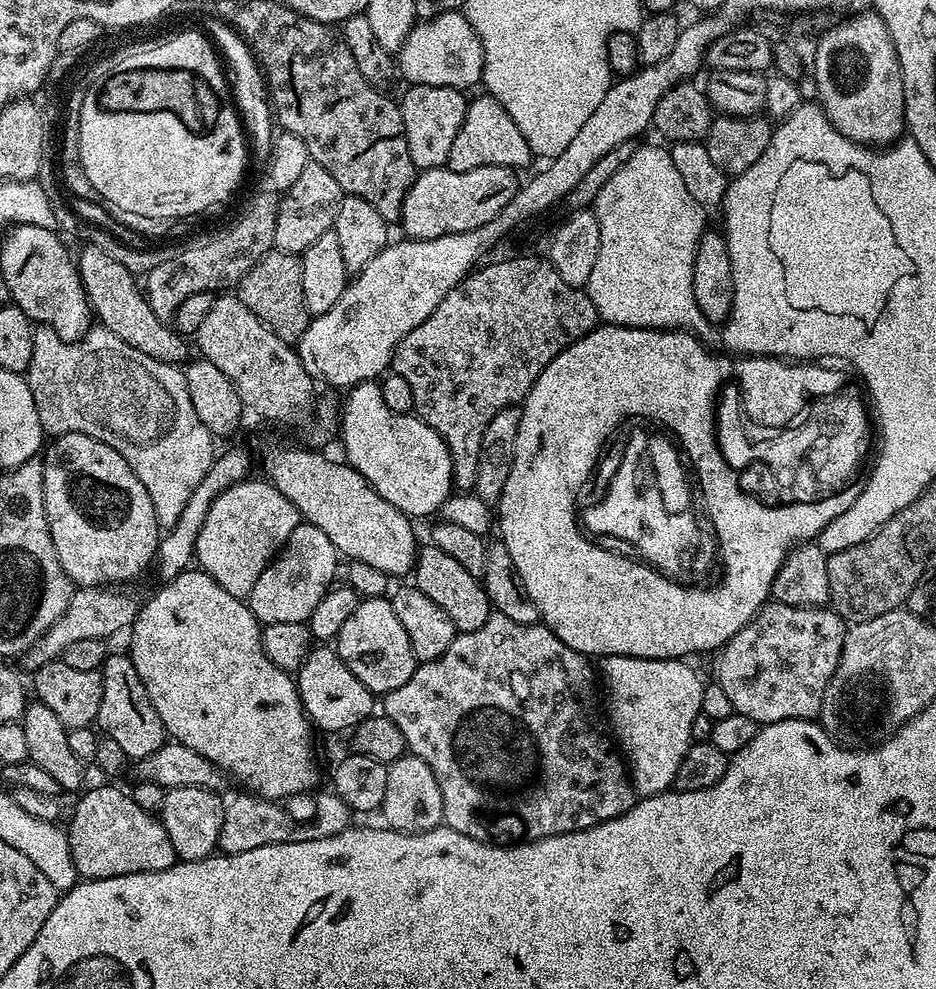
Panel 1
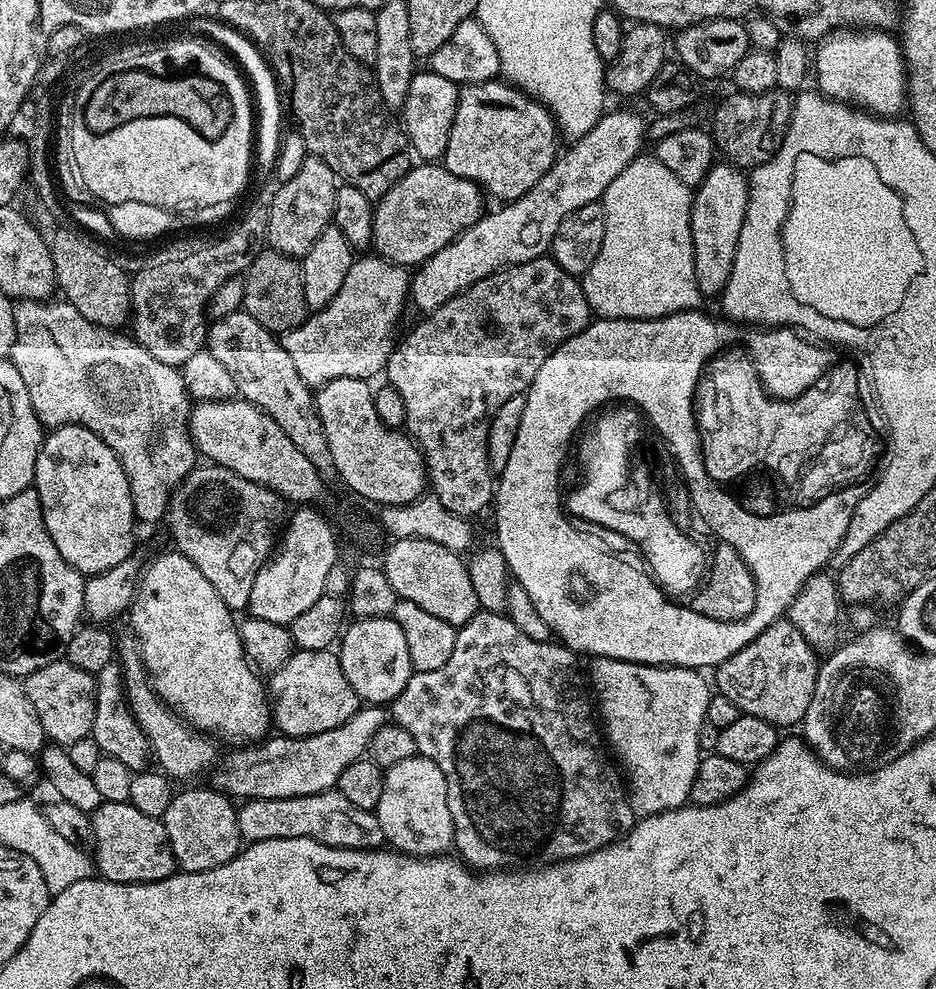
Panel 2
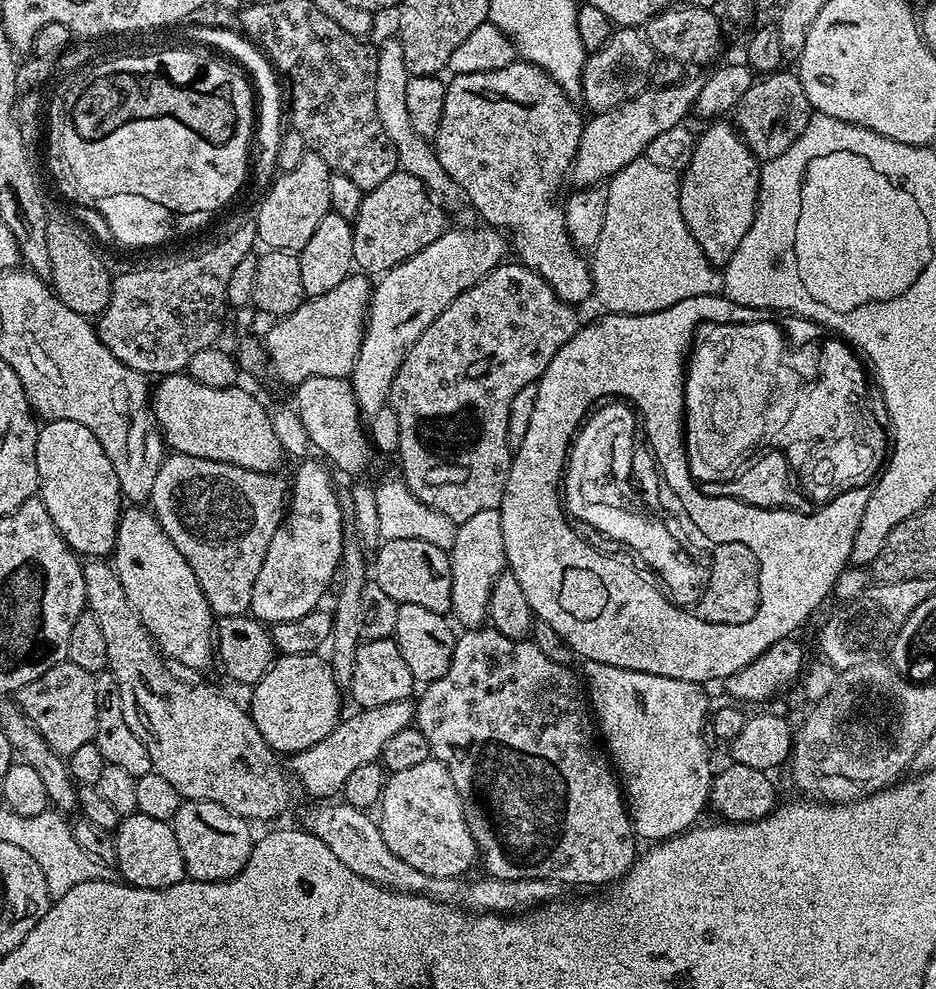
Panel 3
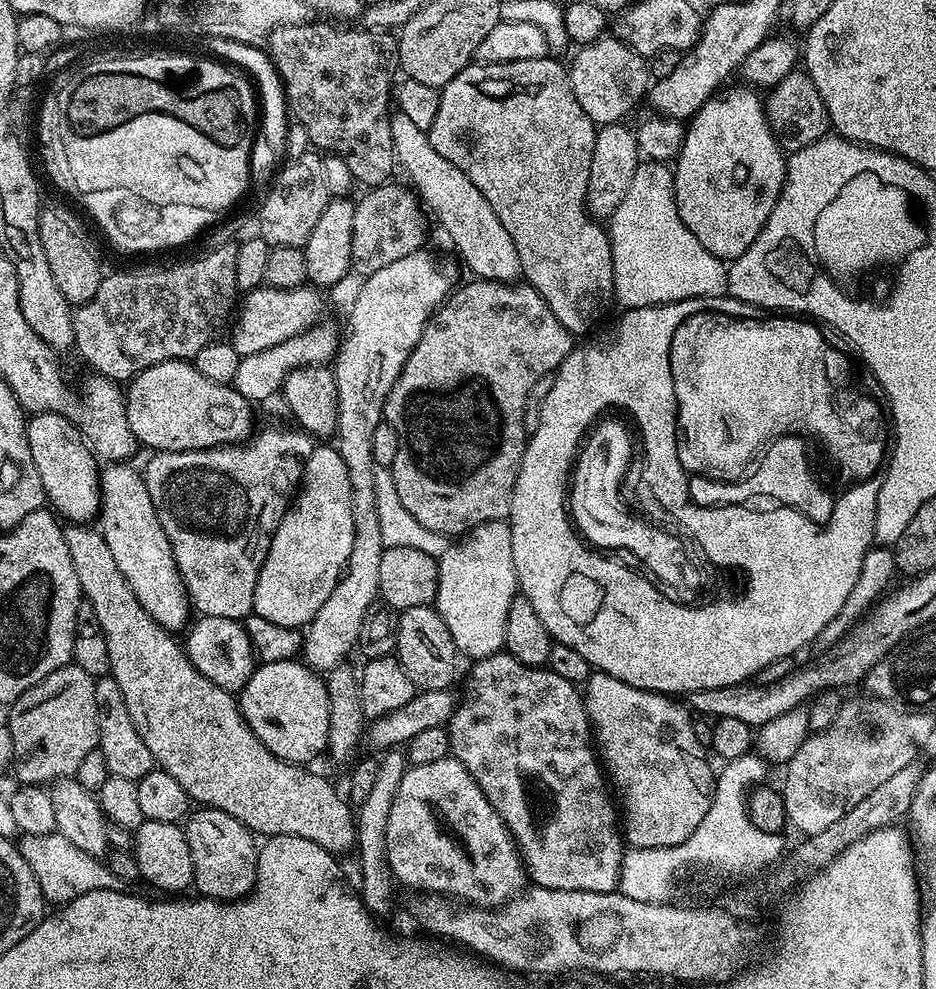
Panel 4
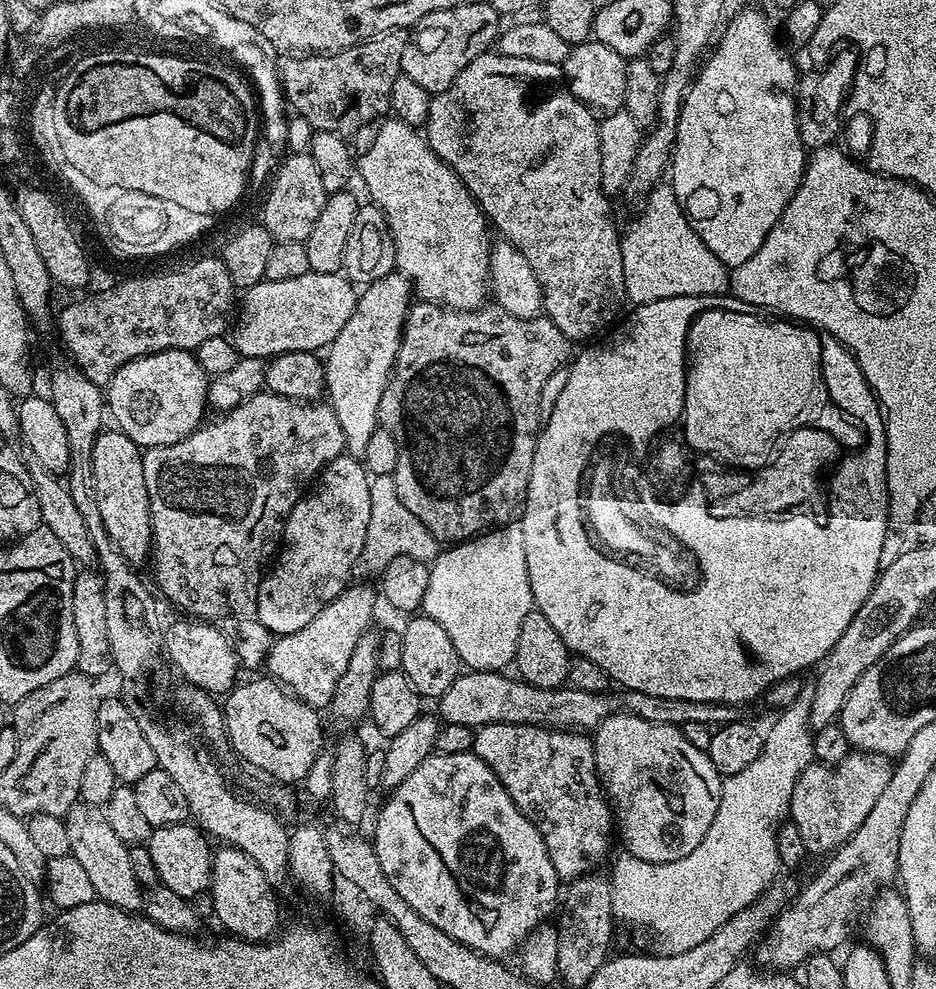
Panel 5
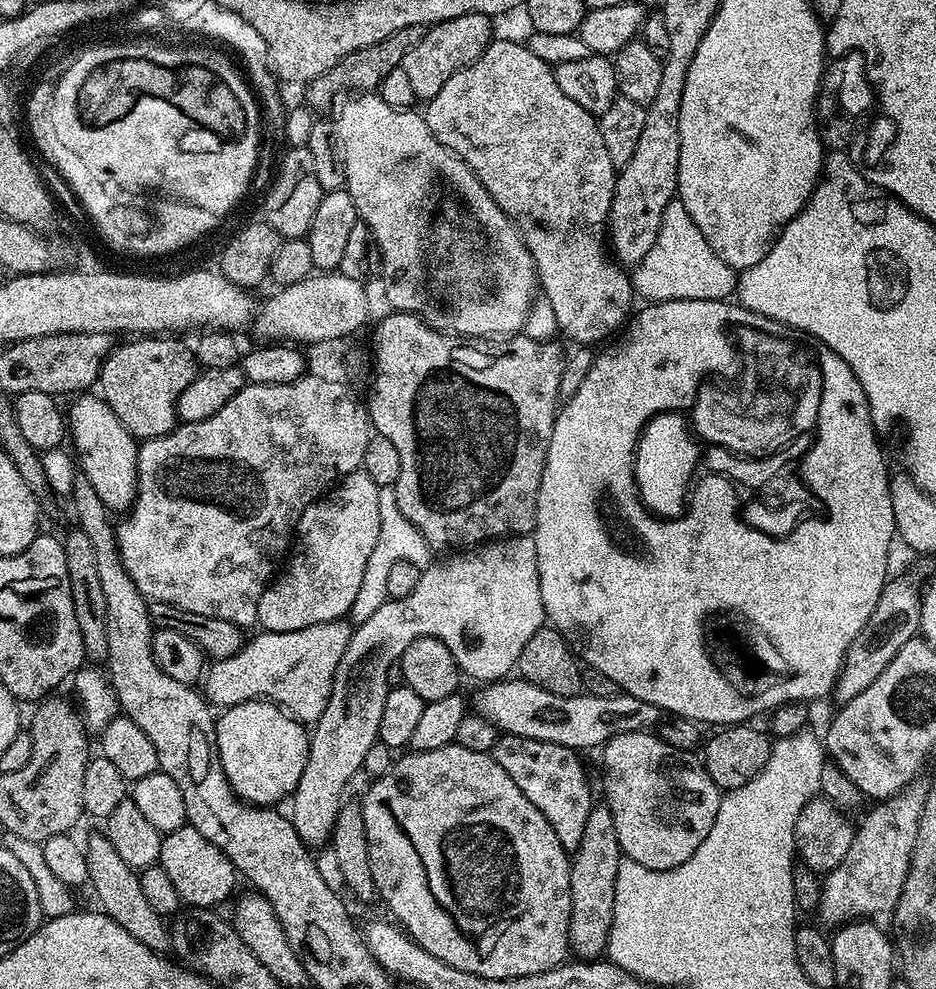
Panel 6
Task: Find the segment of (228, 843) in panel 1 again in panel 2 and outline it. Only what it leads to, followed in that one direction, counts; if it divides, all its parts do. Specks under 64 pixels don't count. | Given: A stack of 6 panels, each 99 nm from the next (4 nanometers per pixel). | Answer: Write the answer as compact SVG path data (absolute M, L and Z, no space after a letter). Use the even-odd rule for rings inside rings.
M338 791L323 792L317 796L302 798L262 798L261 800L245 800L237 807L238 830L241 841L257 844L263 840L281 840L282 838L310 838L335 848L366 848L376 850L385 843L382 826L378 826L375 812L361 810L353 806L349 800L342 798Z

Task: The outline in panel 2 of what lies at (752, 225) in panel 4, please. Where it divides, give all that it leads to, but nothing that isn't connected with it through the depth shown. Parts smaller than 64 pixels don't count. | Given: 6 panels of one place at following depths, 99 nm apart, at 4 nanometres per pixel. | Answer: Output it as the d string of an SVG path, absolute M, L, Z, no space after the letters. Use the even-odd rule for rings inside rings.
M727 162L713 163L706 178L695 185L690 210L690 234L694 246L694 278L701 297L719 297L730 282L730 270L734 270L734 254L738 250L738 234L742 234L747 205L748 176Z

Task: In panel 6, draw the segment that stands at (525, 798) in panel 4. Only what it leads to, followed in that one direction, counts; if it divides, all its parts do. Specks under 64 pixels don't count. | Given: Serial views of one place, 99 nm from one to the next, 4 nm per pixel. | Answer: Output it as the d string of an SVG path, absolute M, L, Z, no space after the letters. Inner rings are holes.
M501 735L492 747L492 757L514 778L518 790L534 802L546 816L546 822L554 826L554 834L558 834L558 842L569 850L575 850L585 833L586 820L594 805L592 784L588 781L588 772L580 761L581 753L574 748L567 748L554 742L538 742L534 738Z

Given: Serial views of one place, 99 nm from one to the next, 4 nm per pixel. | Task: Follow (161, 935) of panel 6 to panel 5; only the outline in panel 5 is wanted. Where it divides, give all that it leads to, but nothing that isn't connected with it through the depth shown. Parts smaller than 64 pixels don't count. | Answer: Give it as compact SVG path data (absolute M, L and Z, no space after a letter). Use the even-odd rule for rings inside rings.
M77 802L63 817L63 822L70 840L70 854L81 864L82 870L86 870L96 891L96 899L105 900L123 912L139 913L144 907L144 893L130 864L129 845L124 844L118 834L114 834L110 822L106 822L103 807Z

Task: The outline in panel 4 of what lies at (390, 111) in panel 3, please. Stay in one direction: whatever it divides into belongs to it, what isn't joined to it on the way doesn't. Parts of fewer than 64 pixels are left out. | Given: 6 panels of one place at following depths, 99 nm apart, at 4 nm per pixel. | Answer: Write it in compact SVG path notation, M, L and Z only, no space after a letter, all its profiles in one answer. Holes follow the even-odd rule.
M396 110L391 117L390 138L399 171L408 175L407 183L427 211L436 215L441 230L452 239L465 266L472 271L471 275L481 280L515 281L521 275L518 250L514 250L514 242L510 234L506 234L506 226L498 222L498 214L494 214L490 202L482 198L482 190L478 190L478 186L474 186L474 182L470 182L470 178L466 178L466 174L462 174L454 162L442 158L442 154L430 146L428 134L413 126L406 114Z

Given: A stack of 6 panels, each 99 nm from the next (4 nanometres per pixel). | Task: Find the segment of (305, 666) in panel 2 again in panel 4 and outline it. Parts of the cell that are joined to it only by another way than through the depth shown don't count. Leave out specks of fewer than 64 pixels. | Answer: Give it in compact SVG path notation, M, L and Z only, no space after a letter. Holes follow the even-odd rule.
M299 659L260 664L238 693L240 712L254 734L278 758L307 765L328 746L330 698L325 677Z

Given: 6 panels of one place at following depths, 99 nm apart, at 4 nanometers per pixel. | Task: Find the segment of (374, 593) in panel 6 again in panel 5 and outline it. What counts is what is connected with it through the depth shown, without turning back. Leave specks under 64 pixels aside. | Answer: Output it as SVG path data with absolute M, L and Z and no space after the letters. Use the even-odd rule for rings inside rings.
M378 475L373 477L369 484L370 488L370 526L366 530L366 542L362 546L362 554L357 560L355 571L359 572L376 572L383 573L384 567L390 562L394 562L394 558L402 558L409 556L415 560L423 560L431 562L440 555L442 551L441 541L434 538L434 534L430 534L430 530L426 530L426 526L422 526L422 522L418 522L418 518L414 518L414 514L410 514L410 510L406 510L406 506L402 506L402 498L398 498L398 490L396 484L390 475Z

